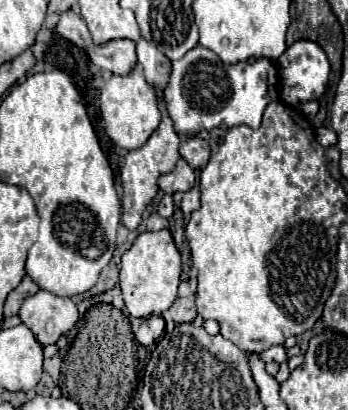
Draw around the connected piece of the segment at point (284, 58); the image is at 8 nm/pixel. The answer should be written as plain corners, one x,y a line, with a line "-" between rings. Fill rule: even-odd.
300,39
278,57
278,71
280,71
280,97
286,105
296,107
298,103
318,99
326,91
330,77
330,63
324,49
318,43

